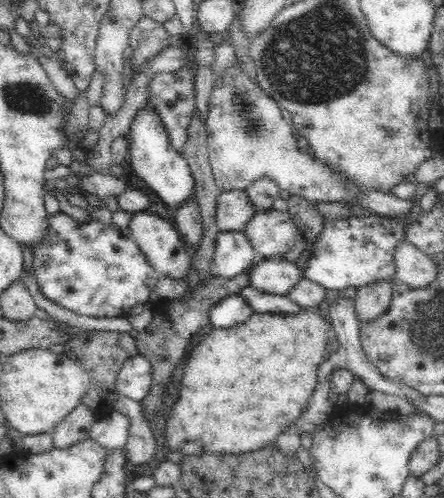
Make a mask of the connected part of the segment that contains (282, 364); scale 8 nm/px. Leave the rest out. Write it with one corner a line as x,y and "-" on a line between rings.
314,307
313,309
304,309
299,315
275,315
270,313
254,313
247,321
241,325
228,327
228,329
214,329
204,335
193,344
190,353
187,353
188,359
183,368
182,379
180,381
180,390
178,399
172,405
165,422
165,446
170,452
181,451
185,456
200,455
202,453
214,454
232,454
244,453
246,451
254,451
261,447
267,446
271,441
277,439
280,433
283,433
294,423
296,419
306,409
309,399
315,392
317,384
317,369
323,363
324,353
330,351
328,349
328,332
330,325
320,315
320,311

